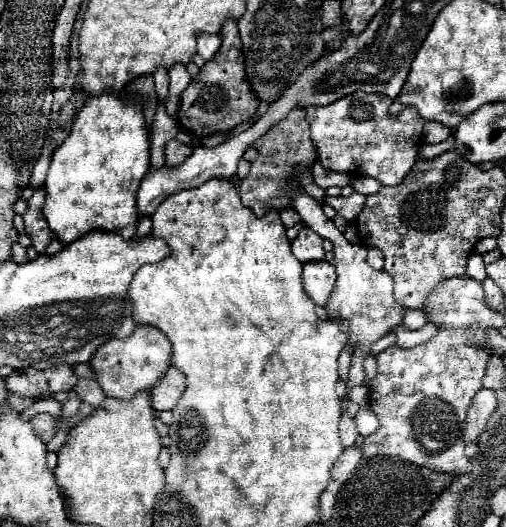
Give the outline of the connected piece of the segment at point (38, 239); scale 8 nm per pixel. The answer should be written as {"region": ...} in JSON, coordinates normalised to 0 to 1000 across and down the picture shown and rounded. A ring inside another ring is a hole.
{"region":[[[69,361],[65,376],[57,380],[57,395],[45,410],[49,417],[49,444],[65,455],[65,471],[85,482],[89,471],[97,467],[101,455],[109,455],[109,444],[93,433],[93,421],[85,417],[85,406],[81,406],[81,391],[89,383],[89,361]]]}

